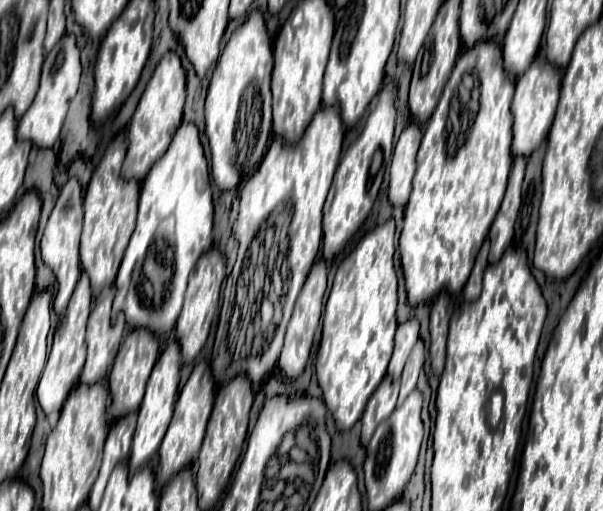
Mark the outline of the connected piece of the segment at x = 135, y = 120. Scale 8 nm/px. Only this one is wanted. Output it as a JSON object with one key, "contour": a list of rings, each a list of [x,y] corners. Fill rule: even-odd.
{"contour":[[[167,52],[159,60],[145,92],[141,94],[137,110],[129,122],[129,128],[127,128],[129,150],[127,150],[127,160],[123,166],[125,178],[143,180],[147,176],[151,164],[167,152],[169,142],[171,142],[177,126],[181,124],[183,104],[185,104],[185,72],[181,68],[179,56],[175,52]]]}

